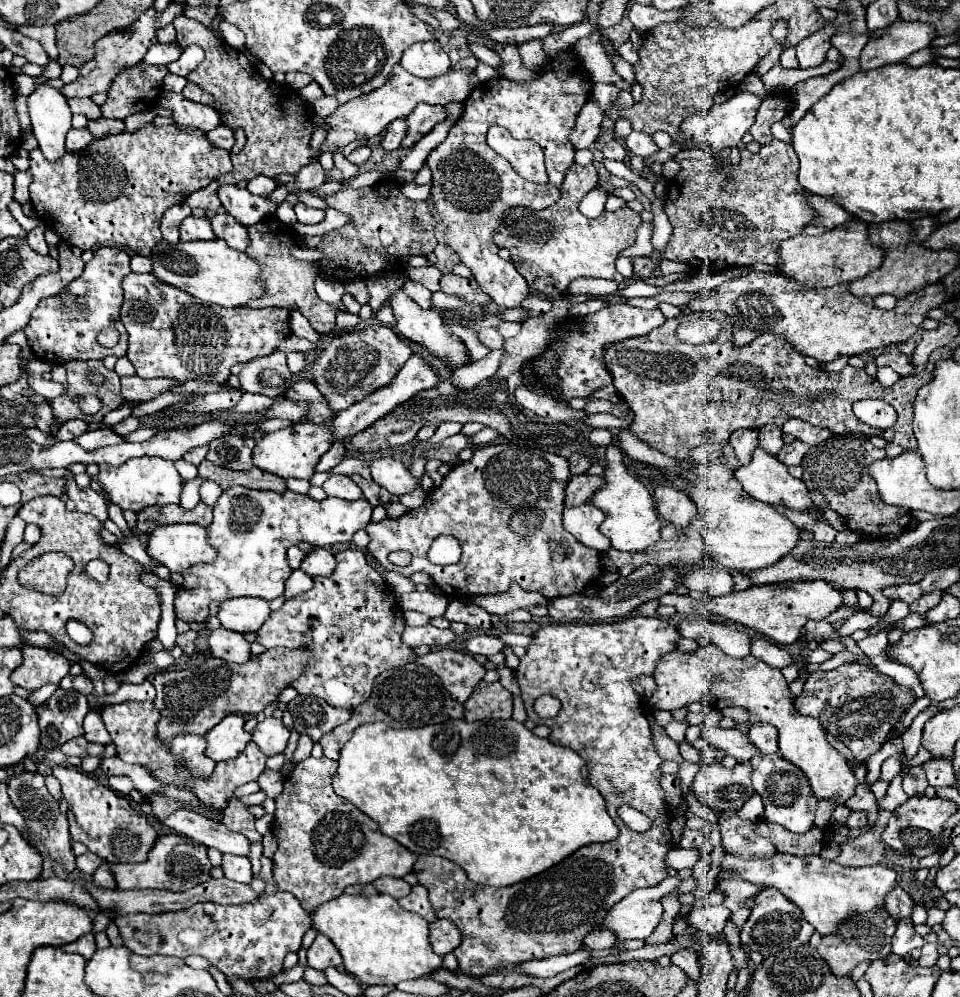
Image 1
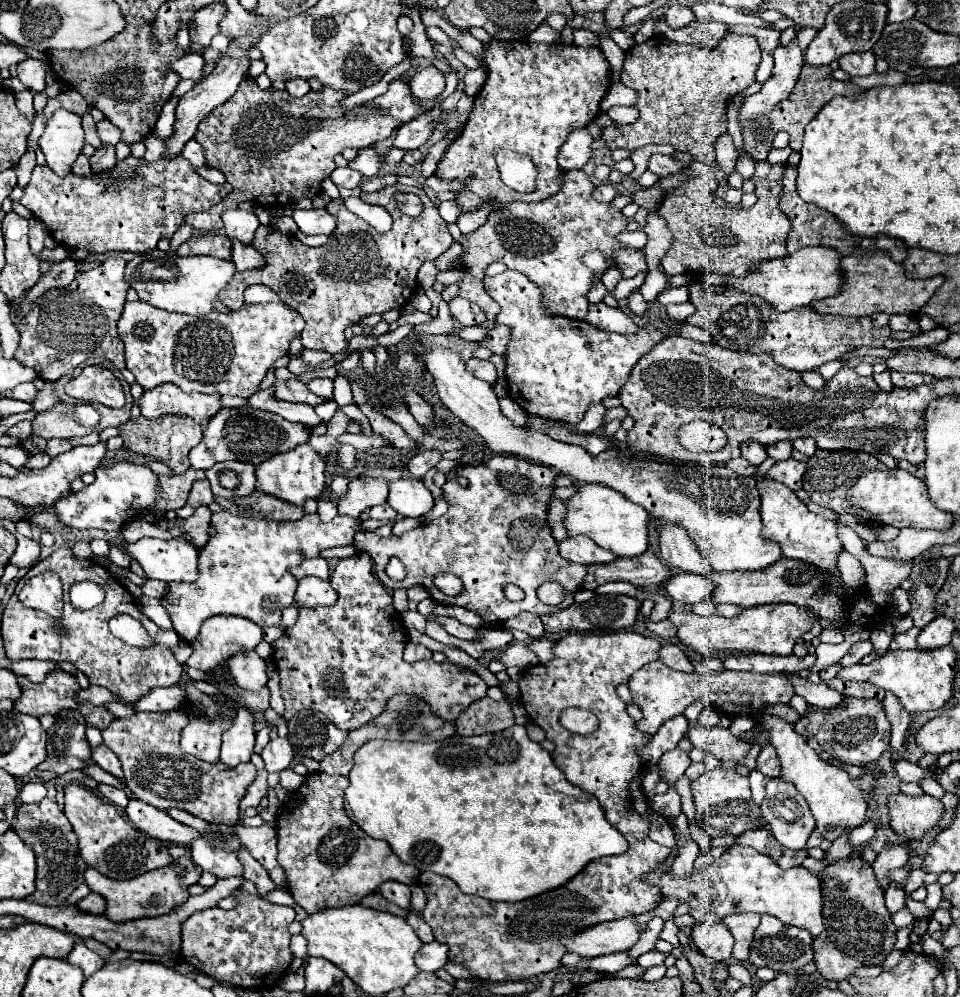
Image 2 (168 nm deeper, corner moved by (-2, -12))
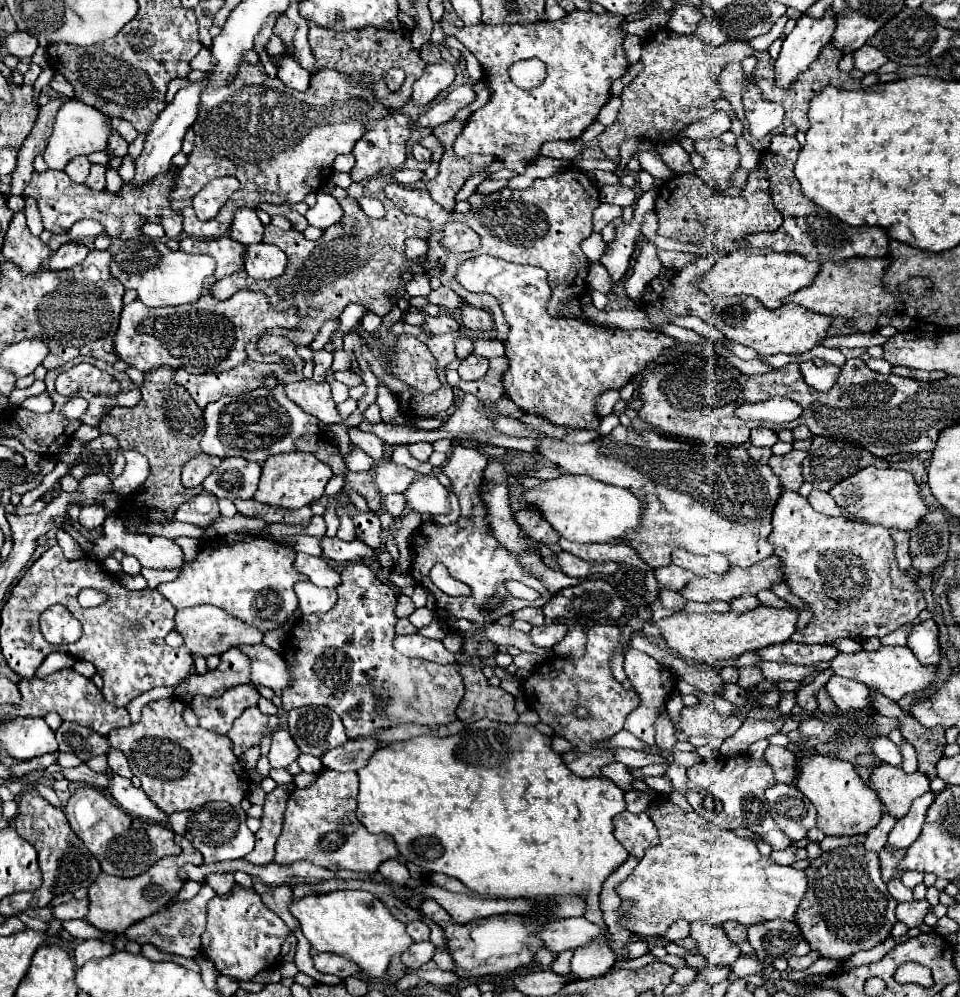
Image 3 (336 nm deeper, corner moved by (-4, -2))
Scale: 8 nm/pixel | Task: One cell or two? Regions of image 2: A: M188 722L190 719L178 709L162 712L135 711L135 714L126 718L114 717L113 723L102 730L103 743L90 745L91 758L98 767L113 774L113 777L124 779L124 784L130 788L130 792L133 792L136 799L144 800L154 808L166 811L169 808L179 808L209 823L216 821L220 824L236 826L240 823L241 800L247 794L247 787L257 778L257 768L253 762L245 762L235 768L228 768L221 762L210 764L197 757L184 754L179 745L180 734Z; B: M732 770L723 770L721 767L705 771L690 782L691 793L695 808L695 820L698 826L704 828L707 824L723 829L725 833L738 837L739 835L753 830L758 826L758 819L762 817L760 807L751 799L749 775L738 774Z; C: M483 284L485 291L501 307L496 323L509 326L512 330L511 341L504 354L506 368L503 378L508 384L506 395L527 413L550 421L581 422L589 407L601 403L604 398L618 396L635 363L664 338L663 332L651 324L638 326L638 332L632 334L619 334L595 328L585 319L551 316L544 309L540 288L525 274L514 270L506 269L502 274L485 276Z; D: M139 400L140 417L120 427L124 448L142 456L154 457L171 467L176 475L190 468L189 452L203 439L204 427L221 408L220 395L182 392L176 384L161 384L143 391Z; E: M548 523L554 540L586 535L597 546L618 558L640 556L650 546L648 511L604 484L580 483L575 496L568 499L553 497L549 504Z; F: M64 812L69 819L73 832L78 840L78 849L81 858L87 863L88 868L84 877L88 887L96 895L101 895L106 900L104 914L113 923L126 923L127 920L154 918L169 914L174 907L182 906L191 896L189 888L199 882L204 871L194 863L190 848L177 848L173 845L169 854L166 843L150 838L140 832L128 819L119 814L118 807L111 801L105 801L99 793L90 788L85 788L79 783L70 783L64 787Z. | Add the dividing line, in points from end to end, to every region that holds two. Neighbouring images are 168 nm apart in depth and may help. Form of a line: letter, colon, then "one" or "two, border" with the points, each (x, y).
A: two, border (104, 742), (119, 760), (124, 778)
B: one
C: one
D: two, border (140, 417), (155, 418), (164, 414), (185, 415), (191, 417), (203, 427)
E: two, border (568, 499), (565, 505), (564, 516), (564, 526), (568, 536)
F: two, border (170, 854), (172, 860), (167, 865), (125, 879), (111, 878), (88, 866)

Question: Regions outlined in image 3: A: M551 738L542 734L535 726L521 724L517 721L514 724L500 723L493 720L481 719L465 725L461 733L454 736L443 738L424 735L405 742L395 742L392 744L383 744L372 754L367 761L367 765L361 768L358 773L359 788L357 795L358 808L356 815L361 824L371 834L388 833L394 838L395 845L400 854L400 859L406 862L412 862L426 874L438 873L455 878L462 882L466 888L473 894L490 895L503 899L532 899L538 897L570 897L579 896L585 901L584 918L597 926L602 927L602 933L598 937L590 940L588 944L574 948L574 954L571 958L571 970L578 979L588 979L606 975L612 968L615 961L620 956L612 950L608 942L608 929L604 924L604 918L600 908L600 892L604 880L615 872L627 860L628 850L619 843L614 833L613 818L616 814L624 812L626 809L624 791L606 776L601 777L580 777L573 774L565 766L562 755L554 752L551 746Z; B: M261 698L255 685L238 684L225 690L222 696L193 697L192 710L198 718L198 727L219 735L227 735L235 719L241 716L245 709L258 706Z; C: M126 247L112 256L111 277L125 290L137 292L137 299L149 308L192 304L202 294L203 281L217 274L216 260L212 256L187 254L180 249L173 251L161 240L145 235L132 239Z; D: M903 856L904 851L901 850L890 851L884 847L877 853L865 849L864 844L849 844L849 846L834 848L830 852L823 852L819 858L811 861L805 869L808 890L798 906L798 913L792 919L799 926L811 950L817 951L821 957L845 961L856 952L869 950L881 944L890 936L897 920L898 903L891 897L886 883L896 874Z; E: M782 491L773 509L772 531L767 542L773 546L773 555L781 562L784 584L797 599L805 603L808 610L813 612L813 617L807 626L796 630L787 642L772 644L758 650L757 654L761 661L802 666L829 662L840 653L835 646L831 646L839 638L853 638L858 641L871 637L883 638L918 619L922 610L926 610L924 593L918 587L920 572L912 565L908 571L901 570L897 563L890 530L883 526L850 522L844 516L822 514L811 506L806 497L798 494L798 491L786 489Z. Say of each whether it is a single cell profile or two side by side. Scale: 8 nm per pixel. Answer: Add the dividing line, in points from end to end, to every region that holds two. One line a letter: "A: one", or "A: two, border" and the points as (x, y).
A: one
B: one
C: one
D: two, border (878, 853), (881, 879), (885, 883)
E: two, border (789, 639), (797, 643), (830, 645)

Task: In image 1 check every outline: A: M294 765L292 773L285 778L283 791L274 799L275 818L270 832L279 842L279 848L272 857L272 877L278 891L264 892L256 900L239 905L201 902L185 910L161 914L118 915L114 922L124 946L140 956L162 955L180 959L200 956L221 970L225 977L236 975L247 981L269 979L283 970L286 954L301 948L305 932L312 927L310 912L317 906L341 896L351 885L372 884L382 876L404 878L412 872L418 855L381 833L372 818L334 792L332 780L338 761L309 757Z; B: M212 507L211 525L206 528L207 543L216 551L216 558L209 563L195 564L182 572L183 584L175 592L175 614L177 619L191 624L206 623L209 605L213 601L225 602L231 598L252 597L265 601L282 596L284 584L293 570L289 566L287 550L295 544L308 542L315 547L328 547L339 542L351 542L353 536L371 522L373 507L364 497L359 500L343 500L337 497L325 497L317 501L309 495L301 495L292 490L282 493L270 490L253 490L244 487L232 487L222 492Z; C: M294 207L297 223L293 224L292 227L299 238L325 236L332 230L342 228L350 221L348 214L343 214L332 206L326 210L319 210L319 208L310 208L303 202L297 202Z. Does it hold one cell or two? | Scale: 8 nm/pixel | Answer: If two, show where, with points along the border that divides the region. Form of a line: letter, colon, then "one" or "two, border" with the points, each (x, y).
A: two, border (278, 890), (290, 891), (300, 905), (309, 913)
B: one
C: two, border (326, 210), (324, 217), (314, 224), (303, 224), (297, 221)

